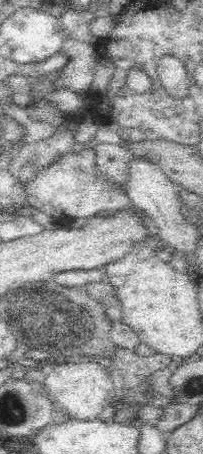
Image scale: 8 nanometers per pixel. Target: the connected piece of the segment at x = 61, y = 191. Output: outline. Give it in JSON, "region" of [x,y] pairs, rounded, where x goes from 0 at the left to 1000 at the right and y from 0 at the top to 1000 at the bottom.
{"region":[[[424,324],[389,335],[340,333],[305,341],[261,363],[192,372],[172,381],[172,390],[133,399],[113,412],[138,449],[271,485],[310,476],[360,482],[404,478],[433,485],[478,474],[660,460],[660,465],[680,465],[680,476],[744,524],[759,529],[773,524],[773,498],[754,489],[754,480],[704,463],[675,460],[616,423],[586,421],[542,403],[522,403],[522,394],[478,392],[478,385],[463,383],[463,330],[448,324]]]}

